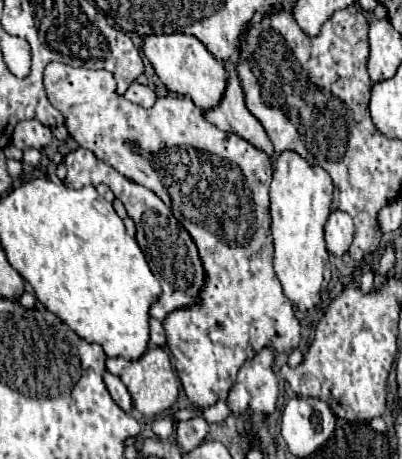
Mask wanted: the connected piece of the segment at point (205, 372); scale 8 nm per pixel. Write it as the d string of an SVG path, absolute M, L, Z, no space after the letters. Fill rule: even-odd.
M50 62L44 70L44 86L46 86L46 92L48 92L48 100L52 102L52 106L56 106L64 118L66 118L66 128L70 132L70 136L86 150L92 150L100 160L104 160L106 164L110 164L114 170L118 170L122 176L126 176L128 180L136 182L136 184L142 184L146 186L148 190L152 190L156 196L160 196L166 206L172 208L172 214L176 216L176 220L188 230L188 234L192 236L196 248L198 248L198 254L200 254L200 260L202 260L202 266L204 266L204 274L206 274L206 280L204 280L204 288L198 292L198 302L192 304L192 306L184 306L184 308L178 308L178 310L172 310L164 320L162 320L162 326L164 326L164 332L166 332L166 346L172 354L172 364L182 380L182 386L188 394L188 398L200 406L200 408L208 408L212 404L216 404L218 400L226 400L232 384L236 382L236 374L240 370L240 366L256 356L262 348L272 348L274 352L282 352L282 354L290 354L298 342L300 342L300 322L294 314L294 304L286 298L284 290L282 290L282 284L278 280L278 276L274 274L274 268L272 268L272 232L270 232L270 198L268 198L268 188L270 188L270 178L272 178L272 162L270 158L266 156L266 152L254 148L248 140L232 134L232 132L222 132L218 130L214 124L206 122L206 118L202 116L202 110L192 104L192 100L188 96L164 96L157 98L156 106L154 108L148 108L144 110L142 106L138 104L132 104L132 102L126 102L124 96L118 96L116 94L116 80L112 76L112 72L108 70L88 70L88 68L72 68L72 66L66 66L66 64L60 64L60 62ZM174 116L178 120L178 126L174 126Z

